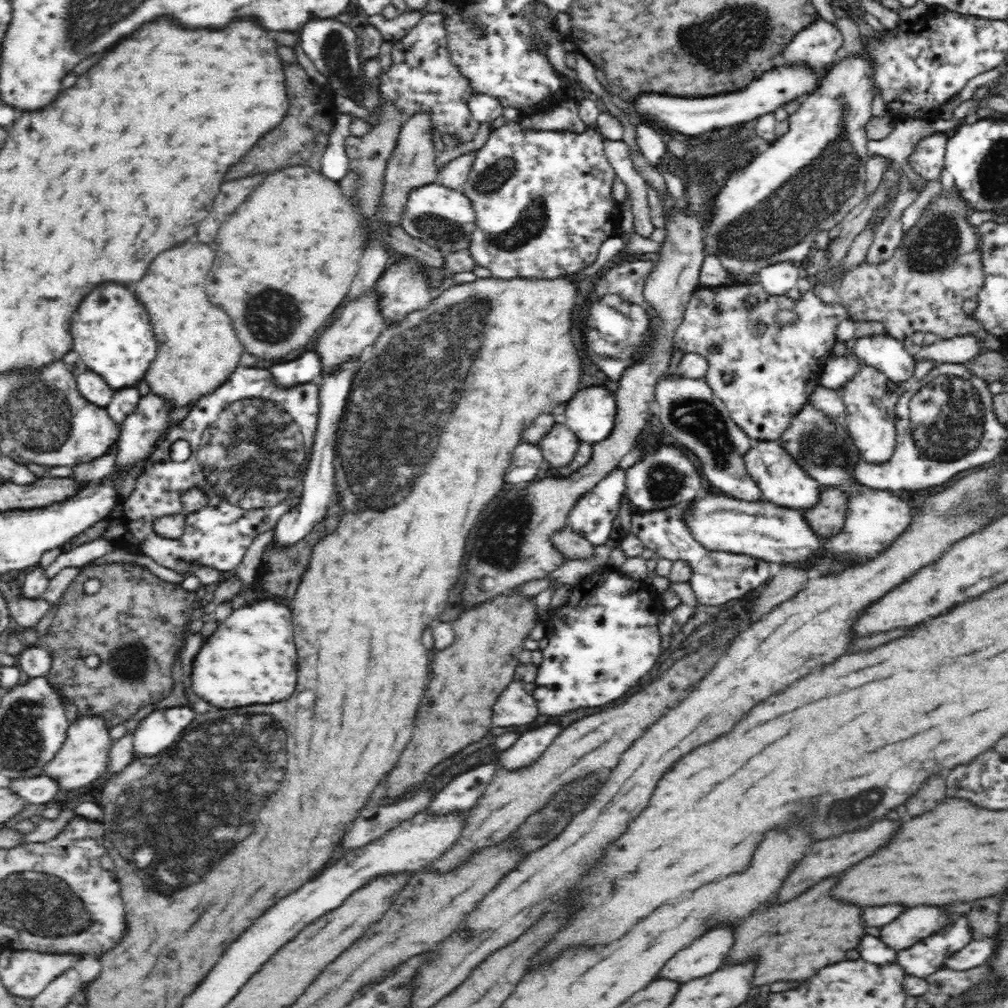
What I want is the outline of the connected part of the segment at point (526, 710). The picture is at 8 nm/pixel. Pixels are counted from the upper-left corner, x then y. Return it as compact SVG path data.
M514 680L504 696L500 696L500 700L496 702L492 727L526 726L538 718L540 711L536 699L526 693L524 685L523 682Z

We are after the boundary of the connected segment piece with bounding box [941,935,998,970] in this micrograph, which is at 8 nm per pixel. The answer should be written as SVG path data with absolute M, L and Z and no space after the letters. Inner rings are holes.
M996 935L985 939L972 939L962 950L955 952L950 959L944 960L941 968L947 966L950 969L969 969L975 965L981 965L985 960L992 957L998 948Z

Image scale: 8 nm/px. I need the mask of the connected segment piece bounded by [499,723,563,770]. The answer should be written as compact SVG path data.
M547 723L520 734L516 742L500 754L499 768L520 770L520 768L528 768L535 764L562 729L556 723Z

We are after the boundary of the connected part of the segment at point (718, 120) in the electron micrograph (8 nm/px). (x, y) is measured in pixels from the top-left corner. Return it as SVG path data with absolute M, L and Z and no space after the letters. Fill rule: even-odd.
M782 62L771 71L764 72L759 79L752 80L742 91L714 95L711 97L679 97L667 93L640 93L634 102L634 108L648 122L670 128L689 136L700 135L726 126L739 125L749 120L773 113L787 102L796 100L802 94L808 94L817 87L819 72L810 71L808 67L785 66Z

